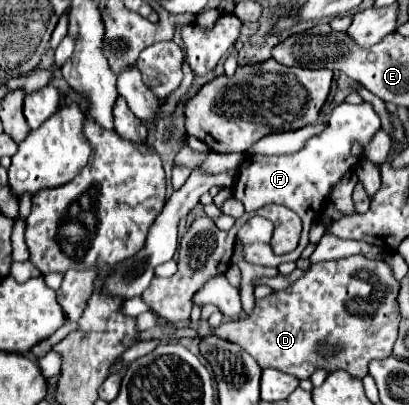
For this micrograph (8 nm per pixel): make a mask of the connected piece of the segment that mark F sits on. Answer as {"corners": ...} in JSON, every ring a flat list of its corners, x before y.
{"corners":[[343,102,338,105,326,129,306,141,306,145,292,153,292,155,252,155,238,167,238,177,232,187,232,195,246,207,246,211,256,211,268,203,286,205,288,209,296,211,304,223,300,243,294,251,286,255,274,255,270,243,242,243,242,255,248,263,264,265,264,267,278,267,284,261,298,261,302,249,308,245,308,231,310,225,320,217,322,209,330,201,332,187,350,171,356,169,360,157,352,155,352,145,360,143,366,147,370,139,380,131,380,119,370,103,364,102,360,105,352,105]]}

